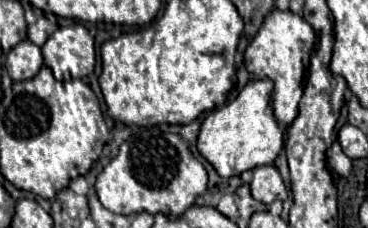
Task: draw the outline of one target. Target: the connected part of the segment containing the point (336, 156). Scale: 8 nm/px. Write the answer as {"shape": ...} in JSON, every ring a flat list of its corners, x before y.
{"shape":[[337,141,331,143,331,147,325,153,327,165,341,177,347,177,351,173,351,159,341,151,341,145]]}

